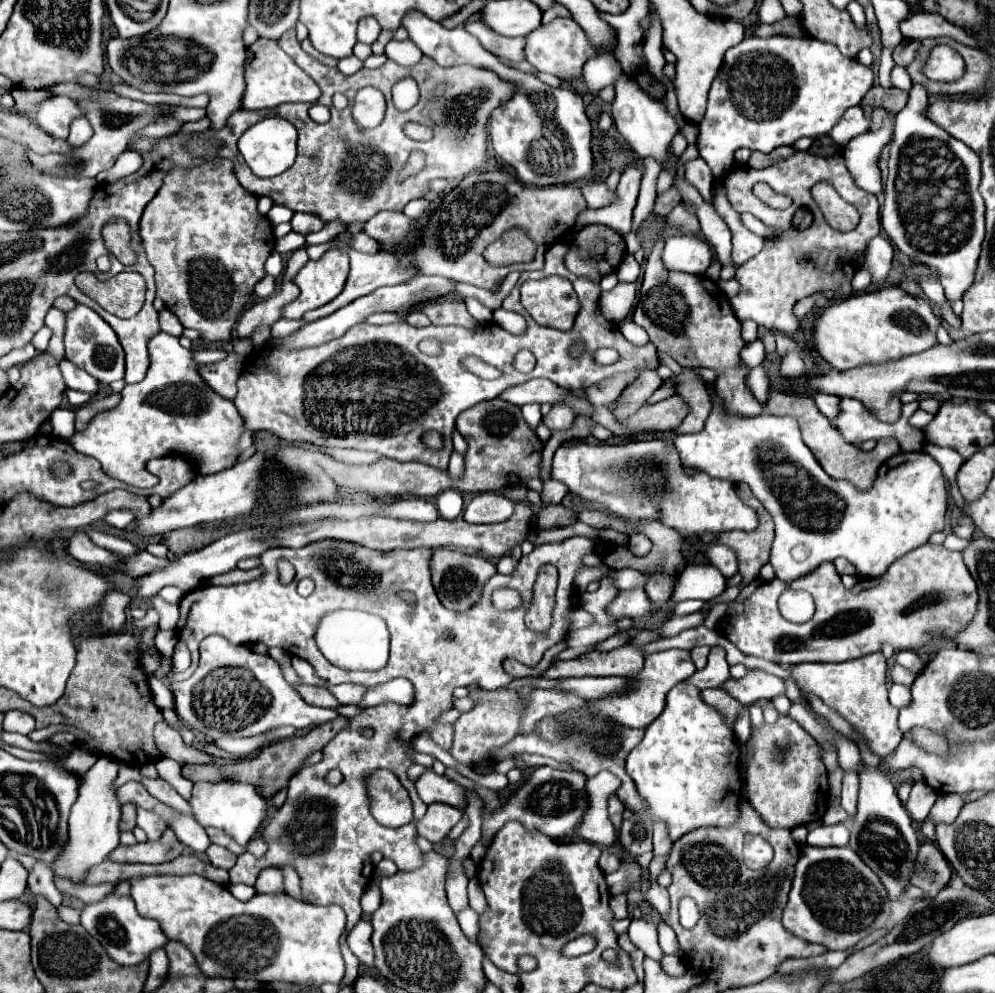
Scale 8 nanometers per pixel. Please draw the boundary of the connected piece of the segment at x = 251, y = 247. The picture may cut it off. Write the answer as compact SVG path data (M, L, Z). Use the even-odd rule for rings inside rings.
M214 158L196 168L170 170L162 188L152 202L146 204L142 214L140 238L146 258L156 270L158 296L166 308L178 316L184 328L200 330L204 342L220 342L220 322L238 320L254 286L266 276L264 262L274 250L274 232L270 220L258 212L256 204L258 198L236 180L232 162Z

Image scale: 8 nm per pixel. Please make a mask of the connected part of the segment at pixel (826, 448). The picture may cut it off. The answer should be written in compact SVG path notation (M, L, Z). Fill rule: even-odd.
M770 392L768 400L764 404L766 414L776 414L776 416L792 416L798 420L800 430L802 430L802 440L804 444L812 450L820 466L828 476L834 480L848 480L852 482L858 490L868 490L872 484L866 484L866 474L876 470L886 458L894 456L900 452L898 440L896 438L882 438L878 440L878 446L872 452L860 452L852 444L844 442L838 430L832 426L832 422L816 408L814 400L808 396L796 396L796 394L786 394L786 392Z

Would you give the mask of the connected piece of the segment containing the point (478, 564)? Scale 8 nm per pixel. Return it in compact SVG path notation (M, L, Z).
M438 550L432 556L432 584L434 584L434 590L436 590L442 606L448 608L448 610L454 610L454 612L470 610L470 606L474 606L474 602L480 600L482 586L494 574L496 574L496 566L482 556L466 556L466 554L450 552L450 550Z

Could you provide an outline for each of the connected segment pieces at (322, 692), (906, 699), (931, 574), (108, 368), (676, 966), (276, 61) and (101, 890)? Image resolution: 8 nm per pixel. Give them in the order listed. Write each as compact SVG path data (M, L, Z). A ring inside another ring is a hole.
M302 684L296 688L300 692L300 696L310 702L310 704L318 704L318 706L324 706L324 708L338 708L340 702L326 690L326 688L316 688L316 686L308 686L308 684Z
M892 684L890 686L890 702L896 706L896 708L906 708L912 704L912 694L906 686L900 686L900 684Z
M924 544L902 558L898 558L884 576L880 578L860 578L850 590L844 588L832 562L822 562L812 574L804 574L794 582L782 582L774 578L772 582L760 584L754 594L744 602L732 602L726 612L726 638L748 656L758 656L778 664L800 664L800 662L846 662L850 658L862 658L872 652L880 652L882 644L892 644L894 650L920 650L934 640L932 632L940 632L938 638L954 640L956 634L968 628L978 610L978 588L970 576L960 552L950 552L942 544ZM786 590L806 590L816 602L814 616L804 624L794 624L782 618L778 610L778 598Z
M76 304L76 308L66 314L64 346L66 358L92 374L100 384L112 384L114 380L124 378L124 350L118 342L118 336L92 308Z
M664 955L660 964L663 971L671 977L680 977L687 972L682 959L674 955Z
M260 38L256 44L248 48L246 92L242 108L262 110L262 108L274 108L284 102L316 102L318 98L320 98L320 88L316 86L316 82L300 66L296 66L296 62L278 46L276 40Z
M54 878L54 884L56 888L62 892L62 894L68 894L68 896L76 896L80 898L84 904L88 902L98 902L106 892L110 892L112 884L94 884L94 886L70 886L70 882L62 882L60 878Z

